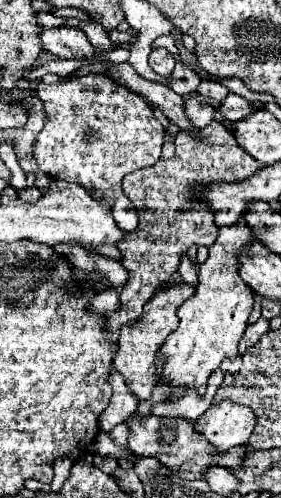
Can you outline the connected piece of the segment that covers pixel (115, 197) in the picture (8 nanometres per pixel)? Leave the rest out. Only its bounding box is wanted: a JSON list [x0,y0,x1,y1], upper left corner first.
[34,74,166,232]

